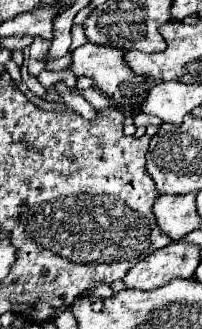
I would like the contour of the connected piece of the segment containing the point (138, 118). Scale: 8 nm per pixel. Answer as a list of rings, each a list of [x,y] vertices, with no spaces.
[[[141,111],[137,112],[133,116],[133,122],[136,127],[140,127],[140,126],[147,127],[149,125],[160,126],[162,124],[162,120],[160,120],[158,117],[145,114]]]

